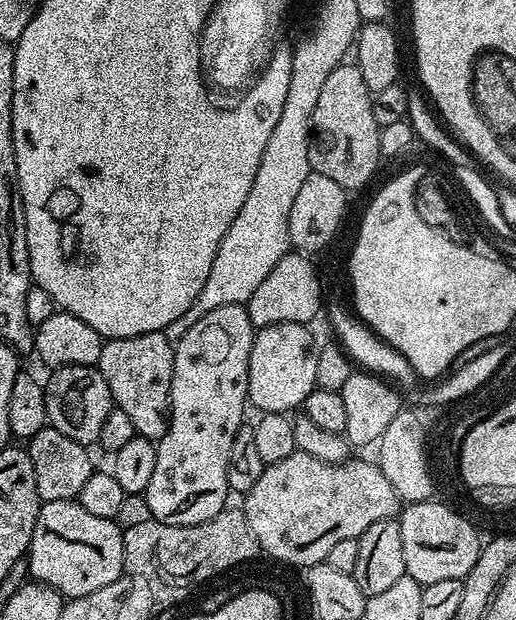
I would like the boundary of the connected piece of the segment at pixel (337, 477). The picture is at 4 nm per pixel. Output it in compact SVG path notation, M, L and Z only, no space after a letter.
M298 452L287 456L287 460L268 463L263 476L255 480L255 488L251 488L243 498L245 519L258 547L289 566L304 568L324 562L327 552L331 552L338 540L360 538L363 532L367 532L367 528L371 528L371 524L375 524L375 520L397 518L403 503L395 488L391 488L391 480L387 480L380 465L376 461L353 461L324 462L315 460L315 456Z

